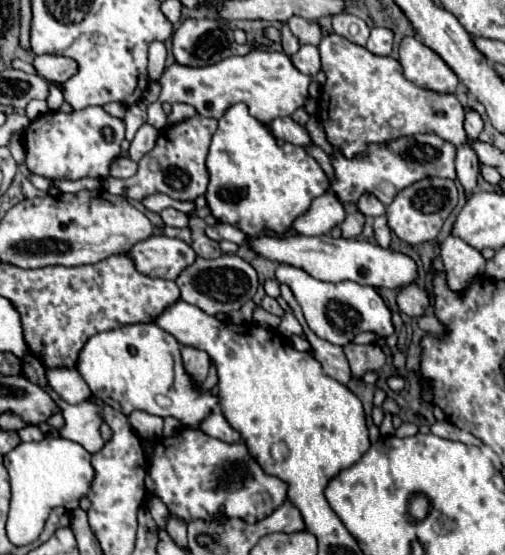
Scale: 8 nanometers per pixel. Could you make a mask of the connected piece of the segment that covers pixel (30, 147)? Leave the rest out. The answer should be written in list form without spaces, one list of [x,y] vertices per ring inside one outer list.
[[[83,108],[75,112],[47,112],[45,116],[33,120],[25,128],[25,156],[27,168],[49,180],[67,178],[107,178],[109,164],[119,156],[121,142],[125,138],[125,124],[109,116],[103,108]]]

